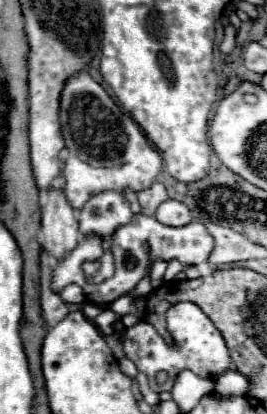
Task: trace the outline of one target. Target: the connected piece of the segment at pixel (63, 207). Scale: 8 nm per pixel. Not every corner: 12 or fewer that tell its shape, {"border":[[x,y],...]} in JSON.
{"border":[[59,189],[41,199],[41,247],[63,259],[81,241],[77,211]]}

